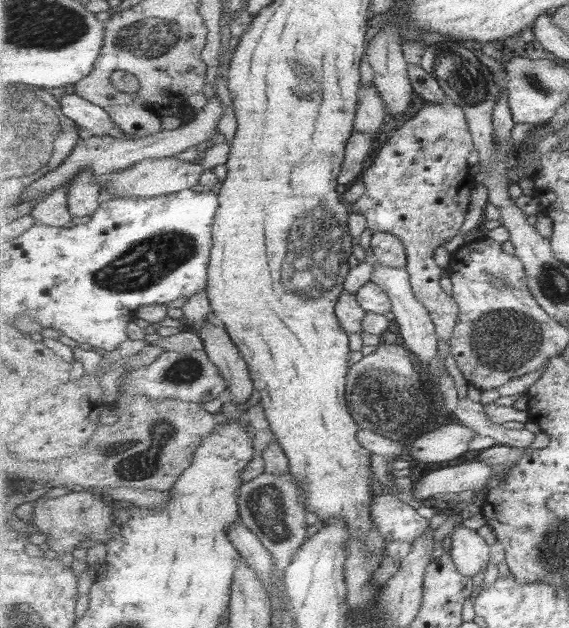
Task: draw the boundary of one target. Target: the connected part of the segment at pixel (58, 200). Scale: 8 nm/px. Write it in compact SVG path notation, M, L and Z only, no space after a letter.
M66 187L53 190L44 200L34 204L32 216L45 225L65 227L73 221L73 215L68 208L68 195Z

